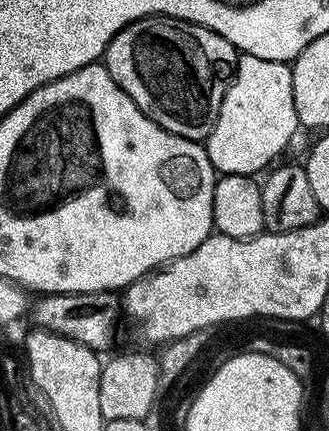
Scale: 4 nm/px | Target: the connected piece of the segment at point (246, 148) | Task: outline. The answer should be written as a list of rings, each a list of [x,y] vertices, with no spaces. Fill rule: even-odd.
[[[237,55],[236,74],[222,98],[218,122],[206,141],[212,167],[220,174],[255,177],[256,172],[263,173],[269,167],[267,164],[275,156],[283,154],[296,128],[291,67],[282,60]]]

